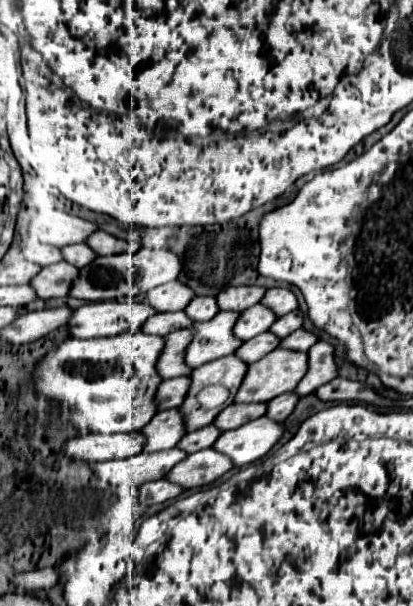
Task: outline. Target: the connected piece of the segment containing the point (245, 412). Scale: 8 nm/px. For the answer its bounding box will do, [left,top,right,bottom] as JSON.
[213,403,265,431]

